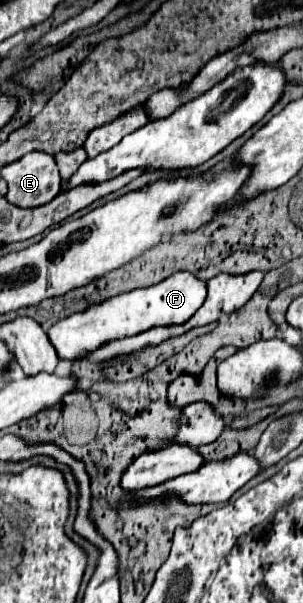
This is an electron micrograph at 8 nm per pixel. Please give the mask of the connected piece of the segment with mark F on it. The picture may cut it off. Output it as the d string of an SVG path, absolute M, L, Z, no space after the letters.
M175 272L173 276L165 278L163 282L147 288L137 288L133 292L123 292L121 296L111 296L99 304L85 308L83 312L71 314L59 322L55 322L47 336L55 346L59 358L63 360L79 360L85 352L99 348L105 342L133 336L145 332L153 326L167 326L167 324L181 324L189 320L195 310L205 302L207 288L205 282L195 278L189 272Z

